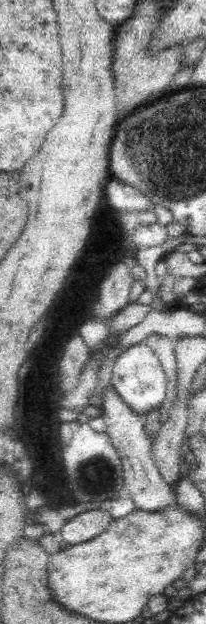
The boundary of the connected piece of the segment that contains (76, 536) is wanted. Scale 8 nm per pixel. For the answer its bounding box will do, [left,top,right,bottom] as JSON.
[58,509,112,546]

